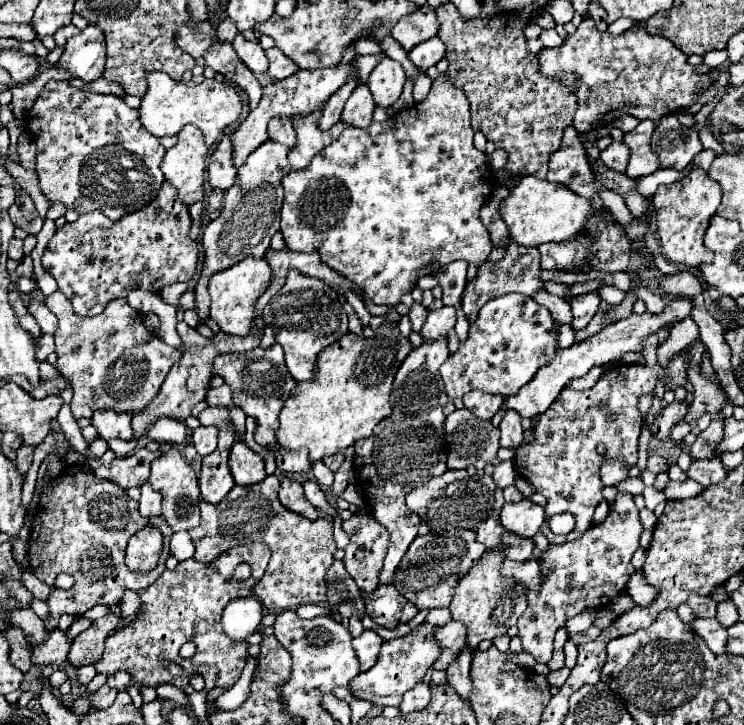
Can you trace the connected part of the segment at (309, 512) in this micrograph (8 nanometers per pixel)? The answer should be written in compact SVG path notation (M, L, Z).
M283 477L281 479L281 487L279 487L279 501L285 509L293 511L293 513L299 513L303 517L307 517L309 521L315 521L319 517L317 509L307 501L305 493L303 493L303 485L289 479L289 477Z

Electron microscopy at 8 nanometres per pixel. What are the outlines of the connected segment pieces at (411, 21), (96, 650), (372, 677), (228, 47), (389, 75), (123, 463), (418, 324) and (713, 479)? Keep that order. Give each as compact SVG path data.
M429 5L419 7L415 13L399 19L391 31L391 37L405 49L411 51L415 45L437 35L437 17L435 9Z
M109 613L101 619L97 619L87 631L79 633L73 639L71 651L67 655L67 663L71 667L83 667L83 665L95 665L101 655L103 655L103 647L105 647L105 639L107 635L117 627L119 619L115 613Z
M429 623L419 625L411 635L405 637L395 637L391 641L385 641L381 647L381 655L377 659L377 663L365 671L359 673L351 683L349 683L349 691L353 697L369 701L373 705L393 705L397 707L401 703L401 697L405 691L409 691L413 685L417 685L425 671L433 665L433 661L439 655L439 647L433 639L433 627Z
M215 41L203 55L205 65L221 73L229 83L237 83L249 97L249 107L257 107L261 99L261 85L255 75L245 67L245 63L233 51L233 45L227 41Z
M383 57L367 79L367 87L373 93L375 103L381 107L389 107L399 99L403 83L405 83L405 71L401 63L389 57Z
M141 447L127 457L117 457L109 465L97 467L97 475L121 485L123 489L141 487L149 479L151 461L157 459L159 455L161 455L161 451L151 453L149 449Z
M415 303L409 311L409 317L411 317L411 327L413 331L420 331L427 319L428 310L421 305L421 303Z
M711 459L711 461L693 461L687 475L689 475L689 479L701 483L703 487L709 487L709 485L725 479L727 473L721 465L721 459Z

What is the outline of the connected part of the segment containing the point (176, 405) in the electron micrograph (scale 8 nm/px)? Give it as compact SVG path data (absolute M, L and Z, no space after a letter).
M185 321L177 323L177 331L183 343L183 355L181 359L171 367L169 375L165 377L165 383L161 385L161 391L151 399L149 407L145 407L143 411L139 411L133 417L133 431L135 431L135 439L143 437L143 433L147 431L151 421L157 421L161 415L163 417L173 417L173 419L187 419L191 415L191 409L205 399L209 387L211 387L211 379L213 379L213 361L217 355L225 355L225 353L245 353L249 349L259 347L261 341L261 331L259 329L251 329L251 333L247 337L235 337L235 335L227 335L227 333L219 333L213 339L205 339L203 335L199 335L197 329L189 327Z

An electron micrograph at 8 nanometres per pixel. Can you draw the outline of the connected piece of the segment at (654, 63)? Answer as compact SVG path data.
M583 19L573 35L565 39L565 43L557 49L543 49L539 53L539 63L541 63L541 73L549 77L575 77L575 87L577 87L577 97L579 97L579 109L573 119L573 127L579 133L589 133L595 131L601 125L609 125L611 121L619 119L621 115L633 115L639 121L651 119L651 121L661 121L661 117L675 113L679 109L687 109L695 103L697 95L703 93L713 85L713 75L711 73L697 73L695 67L687 63L687 55L681 51L675 51L673 43L669 39L649 35L643 27L629 29L621 35L611 35L611 33L599 33L595 29L593 19Z

